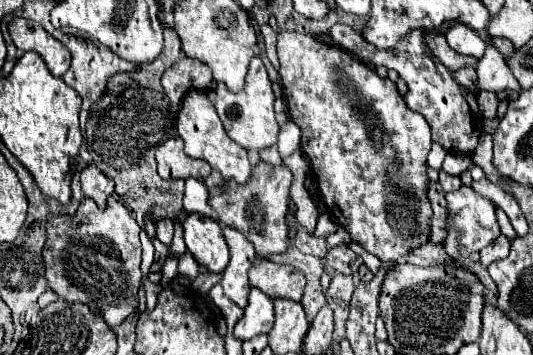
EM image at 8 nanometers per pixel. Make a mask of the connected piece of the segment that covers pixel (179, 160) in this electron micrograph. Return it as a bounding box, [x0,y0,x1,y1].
[156,139,212,179]

